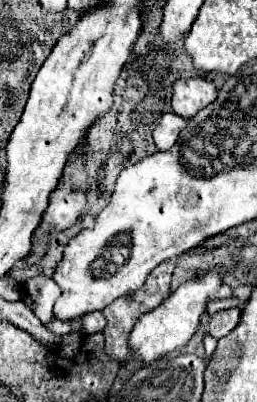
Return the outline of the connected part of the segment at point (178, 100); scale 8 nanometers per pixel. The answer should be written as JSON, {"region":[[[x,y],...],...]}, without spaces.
{"region":[[[197,76],[187,80],[177,80],[173,84],[171,108],[175,114],[189,120],[193,114],[197,114],[201,108],[211,104],[215,98],[217,98],[217,88],[207,78]]]}

